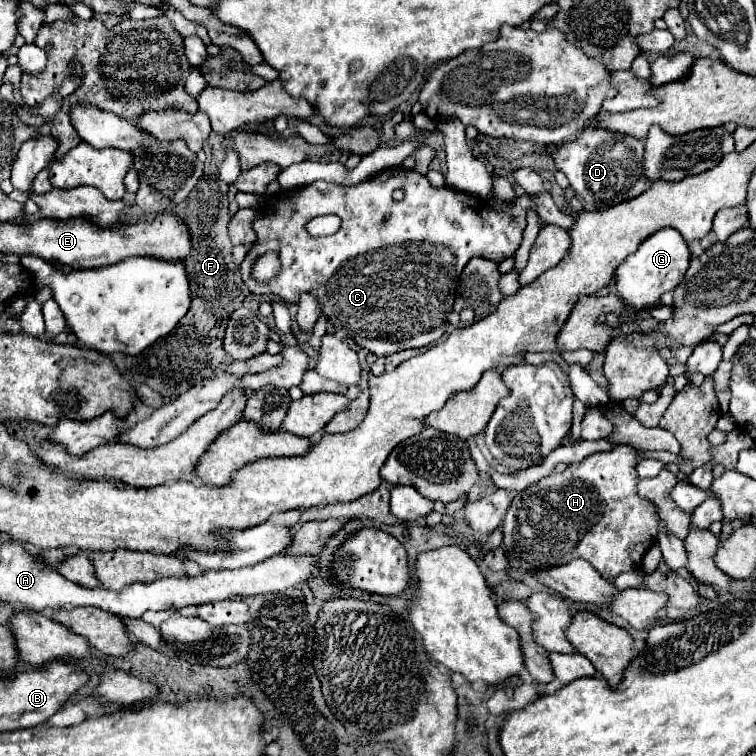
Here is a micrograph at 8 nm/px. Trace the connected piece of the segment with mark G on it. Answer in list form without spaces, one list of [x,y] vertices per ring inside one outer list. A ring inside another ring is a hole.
[[[664,228],[654,232],[652,236],[648,236],[634,254],[630,254],[616,270],[614,274],[614,294],[624,302],[624,312],[616,314],[620,322],[626,322],[632,318],[634,312],[640,310],[648,310],[654,308],[660,302],[660,296],[664,292],[674,290],[686,270],[688,270],[688,262],[690,262],[690,252],[686,246],[686,240],[682,240],[680,232],[674,228]]]

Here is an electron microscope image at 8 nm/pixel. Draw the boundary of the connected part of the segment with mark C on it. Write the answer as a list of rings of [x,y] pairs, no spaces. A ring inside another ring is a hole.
[[[402,166],[386,168],[354,186],[338,186],[318,180],[308,186],[284,190],[284,194],[280,192],[256,214],[252,222],[256,242],[240,264],[240,272],[246,288],[256,296],[278,296],[278,300],[286,304],[296,304],[300,294],[314,294],[322,314],[338,332],[346,330],[346,338],[350,338],[362,350],[368,350],[376,356],[388,356],[410,348],[430,346],[446,334],[448,314],[454,306],[456,282],[462,268],[474,256],[484,256],[494,262],[502,262],[504,258],[512,256],[520,246],[522,230],[526,226],[526,212],[530,208],[534,208],[532,198],[522,196],[512,202],[506,212],[498,214],[488,206],[486,200],[480,202],[480,198],[472,198],[470,194],[456,192],[452,188],[436,190],[430,186],[426,176]],[[396,188],[404,190],[404,198],[400,202],[392,200],[392,192]],[[320,214],[340,216],[340,230],[326,238],[312,238],[306,234],[304,224]],[[388,214],[390,220],[384,222],[384,216]],[[264,252],[280,254],[282,272],[276,278],[276,288],[272,284],[258,286],[250,276],[252,260]]]

